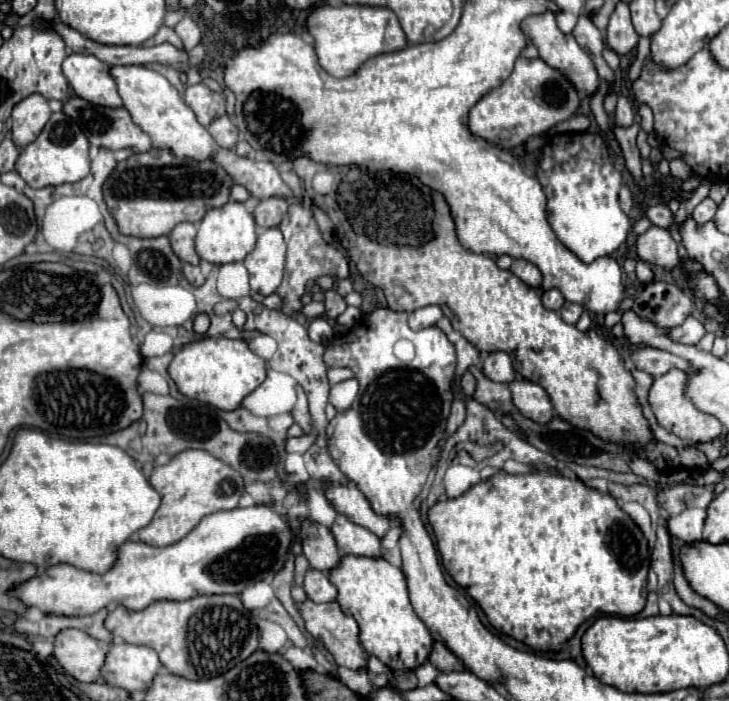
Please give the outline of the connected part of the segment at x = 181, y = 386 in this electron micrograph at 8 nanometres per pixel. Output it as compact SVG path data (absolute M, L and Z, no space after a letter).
M202 337L186 343L178 353L174 353L174 359L168 365L168 375L182 395L222 411L232 411L240 407L244 395L252 393L266 379L266 363L252 353L242 339Z

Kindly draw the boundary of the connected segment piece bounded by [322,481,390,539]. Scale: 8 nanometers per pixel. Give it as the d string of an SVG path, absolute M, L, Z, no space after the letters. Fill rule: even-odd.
M322 481L322 485L324 485L324 491L322 491L324 497L332 503L332 507L338 513L348 517L352 523L366 527L378 539L382 539L386 535L386 531L390 529L390 517L374 513L368 499L362 495L362 491L358 487L336 485L330 481Z

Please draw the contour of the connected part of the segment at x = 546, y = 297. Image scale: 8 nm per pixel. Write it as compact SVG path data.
M550 289L550 291L542 293L542 303L544 303L546 309L558 311L564 305L564 297L562 297L562 293L558 289Z

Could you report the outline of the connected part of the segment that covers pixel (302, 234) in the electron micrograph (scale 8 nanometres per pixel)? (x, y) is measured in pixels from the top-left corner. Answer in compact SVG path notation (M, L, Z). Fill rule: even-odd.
M294 205L290 207L290 231L292 235L288 237L288 253L286 253L286 267L284 267L284 281L280 283L278 287L278 295L282 297L284 301L284 307L282 311L286 315L290 313L296 313L302 309L302 295L304 295L304 289L306 289L306 283L312 281L312 279L318 279L322 275L330 275L330 277L338 277L338 279L344 279L344 277L350 277L350 269L348 269L348 259L334 247L326 245L320 231L318 231L318 225L312 217L310 211Z

